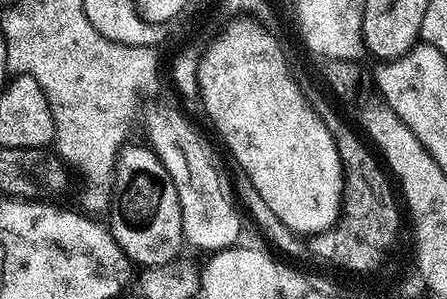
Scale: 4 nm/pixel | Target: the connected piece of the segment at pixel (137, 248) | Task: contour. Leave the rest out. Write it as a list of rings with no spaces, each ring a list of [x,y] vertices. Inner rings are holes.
[[[146,145],[125,146],[116,162],[108,228],[123,253],[140,267],[172,263],[184,249],[181,205],[174,183],[157,155]]]

